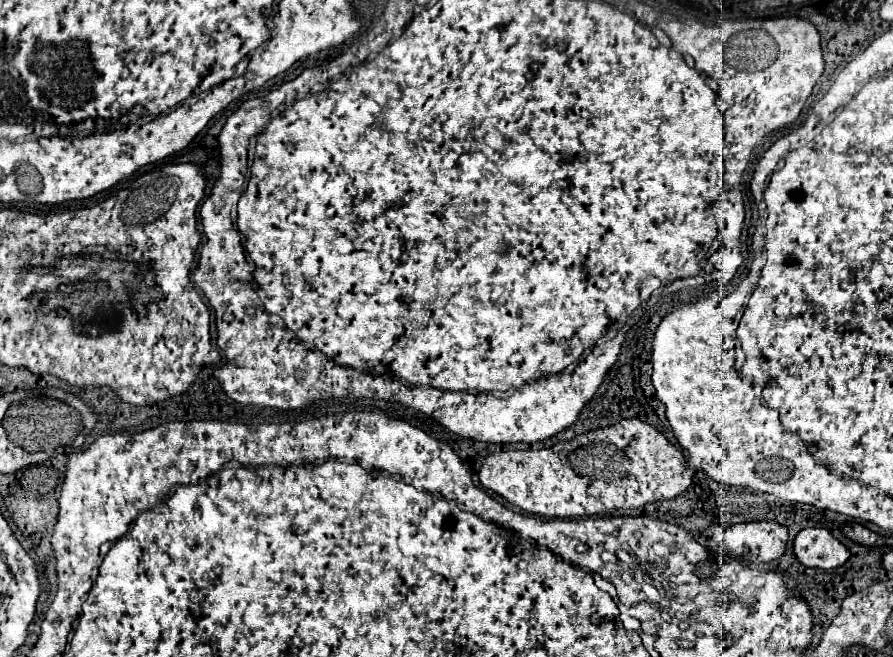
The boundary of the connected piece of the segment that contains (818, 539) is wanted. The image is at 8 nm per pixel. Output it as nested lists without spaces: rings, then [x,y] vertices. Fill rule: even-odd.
[[[802,529],[794,537],[794,555],[804,567],[834,569],[848,561],[850,551],[826,529]]]

